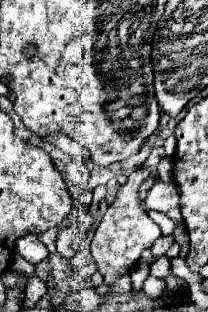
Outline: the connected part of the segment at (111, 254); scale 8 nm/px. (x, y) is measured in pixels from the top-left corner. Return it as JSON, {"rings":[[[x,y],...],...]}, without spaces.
{"rings":[[[138,168],[128,176],[128,182],[118,190],[116,200],[108,206],[104,218],[100,220],[94,238],[92,238],[92,256],[98,264],[98,272],[104,276],[104,284],[96,288],[98,294],[108,294],[118,278],[128,274],[130,266],[140,258],[142,250],[150,248],[160,236],[160,228],[150,220],[146,208],[138,198],[138,188],[148,176],[146,168]]]}

